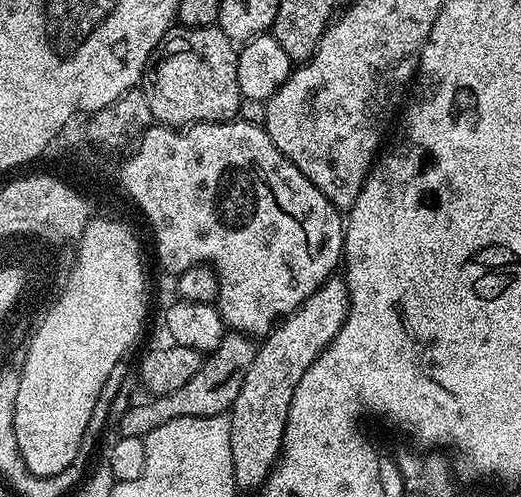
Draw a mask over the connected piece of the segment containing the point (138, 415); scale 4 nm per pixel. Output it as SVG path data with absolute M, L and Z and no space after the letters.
M227 332L220 347L216 347L214 352L203 360L199 370L179 390L162 396L151 396L149 401L140 405L127 404L127 409L118 421L117 436L145 439L152 431L156 431L156 427L172 419L229 414L236 403L236 395L240 395L240 387L244 387L244 378L248 375L248 367L252 367L255 352L255 342L246 334Z

